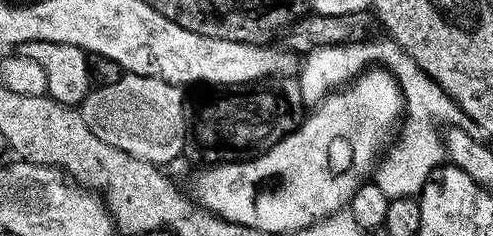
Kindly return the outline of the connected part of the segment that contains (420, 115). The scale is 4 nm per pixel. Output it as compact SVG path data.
M428 85L422 89L419 95L419 103L415 104L413 109L408 110L409 127L402 137L401 141L392 149L389 159L385 158L380 162L379 171L387 175L387 181L385 181L386 194L389 198L398 199L403 196L418 196L422 188L425 187L426 181L430 178L433 172L444 162L446 158L446 149L441 131L437 129L437 119L444 125L462 126L466 122L465 115L462 114L460 107L457 103L454 103L448 95L445 94L440 88L433 85Z

